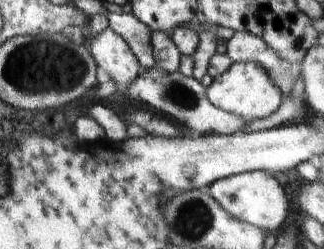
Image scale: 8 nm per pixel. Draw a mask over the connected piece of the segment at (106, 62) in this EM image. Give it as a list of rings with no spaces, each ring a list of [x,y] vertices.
[[[109,26],[92,36],[87,46],[96,64],[105,69],[120,88],[127,87],[142,70],[127,42]]]

